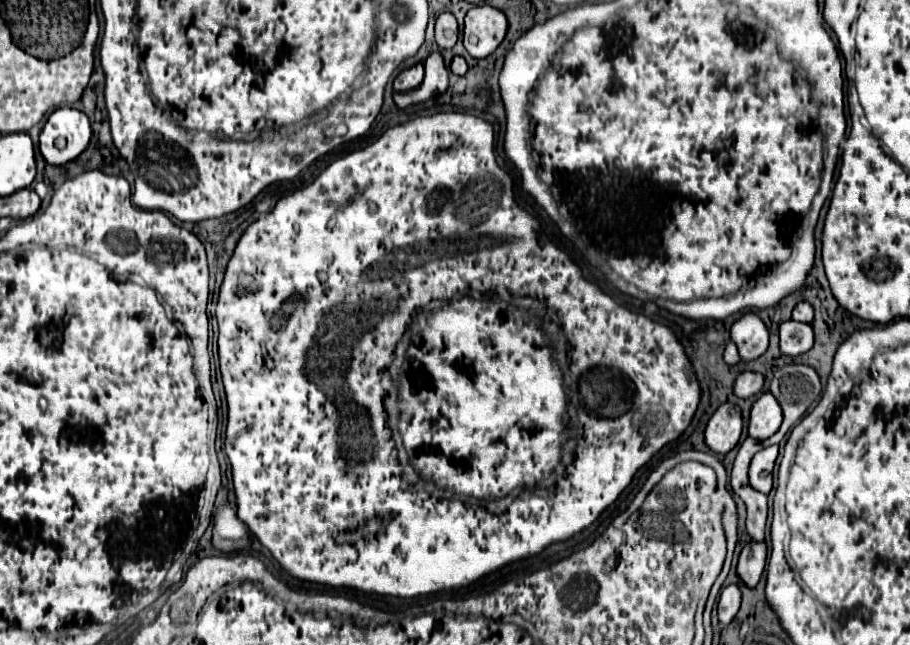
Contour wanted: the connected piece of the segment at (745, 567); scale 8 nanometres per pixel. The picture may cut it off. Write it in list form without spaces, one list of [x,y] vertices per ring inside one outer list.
[[[748,542],[738,560],[738,574],[748,586],[756,586],[766,566],[766,542]]]

